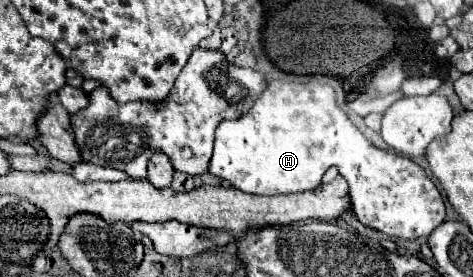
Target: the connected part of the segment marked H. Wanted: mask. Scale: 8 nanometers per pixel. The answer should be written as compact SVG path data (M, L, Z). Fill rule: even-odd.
M304 75L302 83L299 80L297 82L283 82L283 80L271 80L269 84L267 84L267 88L263 90L263 94L255 100L255 106L251 106L249 108L249 112L245 112L241 118L237 118L237 120L223 120L223 122L219 122L219 126L217 126L217 130L215 130L215 152L213 152L213 158L211 158L211 166L209 166L209 174L213 174L213 176L219 176L219 178L225 178L225 180L229 180L231 182L231 186L235 186L235 188L239 188L239 190L243 190L243 192L247 192L247 194L293 194L293 192L307 192L307 190L311 190L311 188L317 188L319 186L319 180L323 178L323 174L327 172L327 168L331 168L331 166L335 166L337 170L339 170L339 174L347 180L347 184L349 184L349 198L351 198L351 206L353 206L353 214L355 214L355 218L363 224L363 226L369 226L369 228L373 228L373 230L379 230L379 232L383 232L383 234L389 234L389 236L393 236L393 238L405 238L405 240L415 240L415 238L427 238L443 220L445 220L445 204L443 204L443 198L441 198L441 192L439 192L439 188L435 186L435 182L427 176L427 172L419 166L419 164L415 164L413 160L409 160L409 158L403 158L403 156L399 156L399 154L393 154L393 152L385 152L385 150L379 150L377 146L373 146L369 140L365 140L365 136L359 132L359 128L349 120L349 116L347 116L347 112L345 110L341 110L339 108L339 104L337 103L337 97L339 98L339 94L343 92L345 94L345 101L346 100L346 93L343 90L340 82L331 78L333 80L333 86L337 86L337 90L333 90L329 84L325 84L325 80L329 80L329 76L326 75Z

